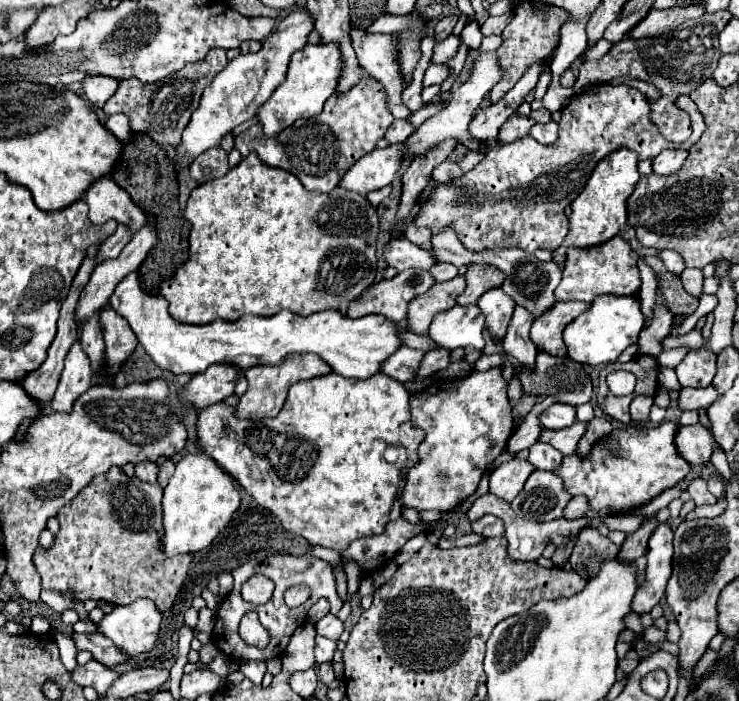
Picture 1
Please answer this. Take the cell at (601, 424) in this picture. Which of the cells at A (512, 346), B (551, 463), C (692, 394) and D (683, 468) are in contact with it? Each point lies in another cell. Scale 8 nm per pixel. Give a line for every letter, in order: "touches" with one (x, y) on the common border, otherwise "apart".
A: apart
B: apart
C: apart
D: touches (593, 445)

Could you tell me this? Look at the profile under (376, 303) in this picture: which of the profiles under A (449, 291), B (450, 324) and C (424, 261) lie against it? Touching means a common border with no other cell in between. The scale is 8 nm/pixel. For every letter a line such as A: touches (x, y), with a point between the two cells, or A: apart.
A: touches (416, 297)
B: apart
C: touches (414, 268)

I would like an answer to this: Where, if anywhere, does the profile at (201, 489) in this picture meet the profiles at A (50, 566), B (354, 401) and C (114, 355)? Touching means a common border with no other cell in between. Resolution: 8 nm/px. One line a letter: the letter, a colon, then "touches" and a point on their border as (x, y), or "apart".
A: touches (162, 532)
B: touches (223, 468)
C: apart

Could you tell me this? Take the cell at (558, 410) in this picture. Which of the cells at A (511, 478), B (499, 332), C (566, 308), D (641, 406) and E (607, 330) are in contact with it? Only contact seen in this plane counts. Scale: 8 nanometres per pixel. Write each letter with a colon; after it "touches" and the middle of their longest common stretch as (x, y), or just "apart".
A: apart
B: apart
C: apart
D: apart
E: apart

